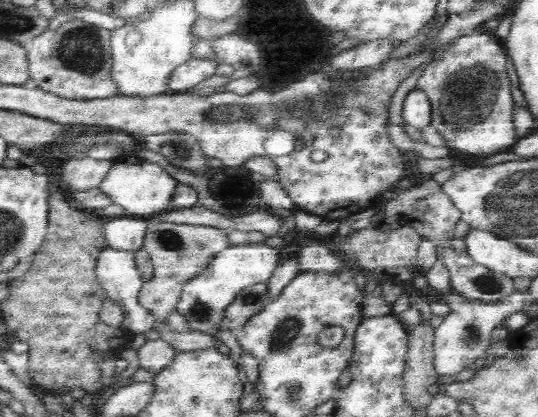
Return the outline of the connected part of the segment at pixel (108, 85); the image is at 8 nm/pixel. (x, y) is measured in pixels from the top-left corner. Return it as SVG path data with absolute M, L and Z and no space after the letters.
M69 20L56 30L46 30L22 46L27 51L30 83L64 99L95 100L118 96L118 86L112 81L110 51L111 31L80 20Z

